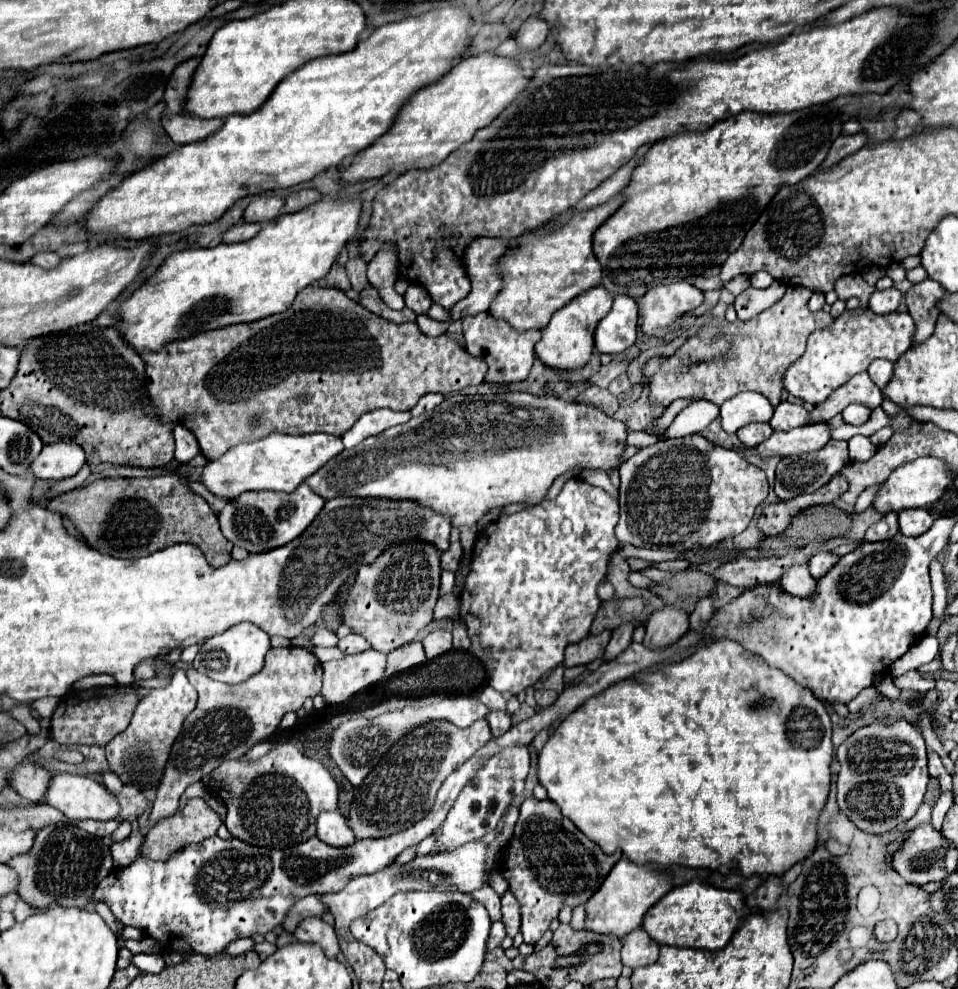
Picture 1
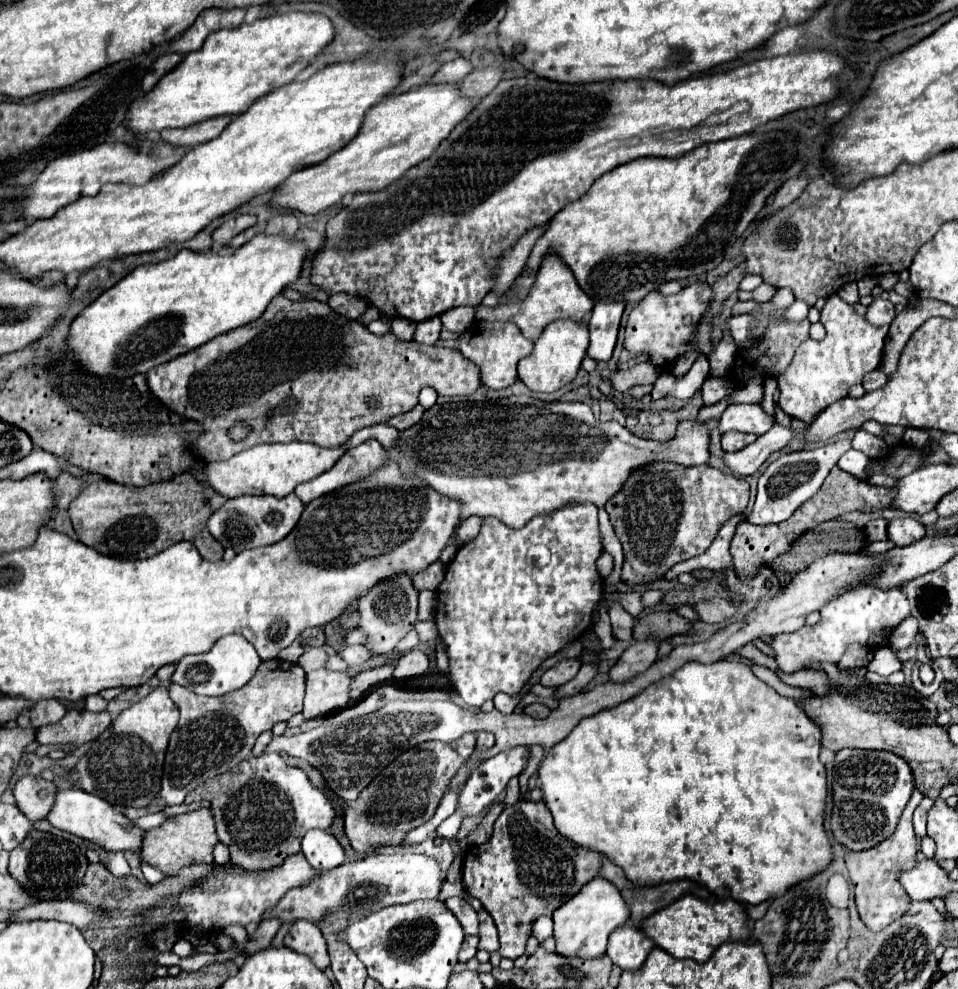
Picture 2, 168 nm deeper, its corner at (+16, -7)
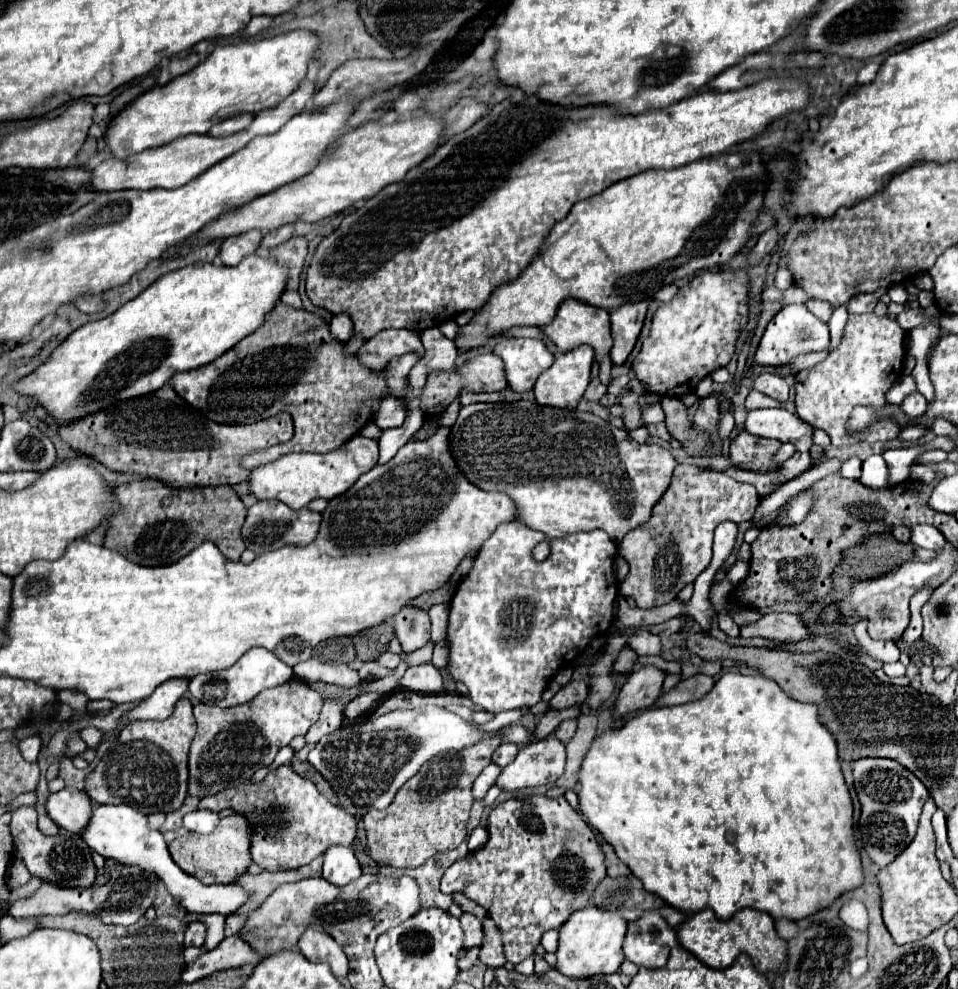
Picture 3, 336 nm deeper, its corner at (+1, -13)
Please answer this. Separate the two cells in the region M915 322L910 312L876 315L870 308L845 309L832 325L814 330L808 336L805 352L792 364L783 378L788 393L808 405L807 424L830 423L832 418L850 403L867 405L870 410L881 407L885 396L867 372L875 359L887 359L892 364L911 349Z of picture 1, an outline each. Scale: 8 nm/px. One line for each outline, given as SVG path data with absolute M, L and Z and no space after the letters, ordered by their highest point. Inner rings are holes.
M870 308L845 309L832 325L814 330L808 336L805 352L792 364L783 378L788 393L801 399L803 405L813 407L827 401L833 391L850 381L858 373L867 371L875 359L887 359L892 364L911 349L915 336L915 322L910 312L876 315Z
M863 371L833 391L827 401L810 407L807 424L830 423L850 403L861 403L870 410L876 409L881 407L884 398L882 390L873 383L868 372Z

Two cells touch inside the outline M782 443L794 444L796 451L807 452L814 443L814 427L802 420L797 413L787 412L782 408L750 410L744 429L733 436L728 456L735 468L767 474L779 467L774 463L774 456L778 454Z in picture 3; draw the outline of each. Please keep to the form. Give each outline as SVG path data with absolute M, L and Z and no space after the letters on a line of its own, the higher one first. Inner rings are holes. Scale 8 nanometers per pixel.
M782 408L748 411L744 429L757 437L794 444L796 451L807 452L814 443L814 427Z
M743 429L733 436L730 445L728 456L735 468L767 474L779 467L774 463L774 456L782 445L779 440L757 437Z

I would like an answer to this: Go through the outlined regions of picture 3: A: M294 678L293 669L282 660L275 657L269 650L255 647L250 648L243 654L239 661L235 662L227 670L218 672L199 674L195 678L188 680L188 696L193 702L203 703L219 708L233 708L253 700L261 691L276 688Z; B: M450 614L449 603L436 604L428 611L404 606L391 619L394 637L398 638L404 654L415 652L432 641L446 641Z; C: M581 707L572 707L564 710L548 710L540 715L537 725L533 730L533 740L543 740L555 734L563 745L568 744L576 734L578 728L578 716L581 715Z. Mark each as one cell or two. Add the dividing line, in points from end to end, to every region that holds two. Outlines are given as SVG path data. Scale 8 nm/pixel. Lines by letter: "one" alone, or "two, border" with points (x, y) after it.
A: one
B: two, border (428, 611), (429, 626), (430, 640)
C: two, border (577, 719), (565, 719), (553, 731), (554, 733)

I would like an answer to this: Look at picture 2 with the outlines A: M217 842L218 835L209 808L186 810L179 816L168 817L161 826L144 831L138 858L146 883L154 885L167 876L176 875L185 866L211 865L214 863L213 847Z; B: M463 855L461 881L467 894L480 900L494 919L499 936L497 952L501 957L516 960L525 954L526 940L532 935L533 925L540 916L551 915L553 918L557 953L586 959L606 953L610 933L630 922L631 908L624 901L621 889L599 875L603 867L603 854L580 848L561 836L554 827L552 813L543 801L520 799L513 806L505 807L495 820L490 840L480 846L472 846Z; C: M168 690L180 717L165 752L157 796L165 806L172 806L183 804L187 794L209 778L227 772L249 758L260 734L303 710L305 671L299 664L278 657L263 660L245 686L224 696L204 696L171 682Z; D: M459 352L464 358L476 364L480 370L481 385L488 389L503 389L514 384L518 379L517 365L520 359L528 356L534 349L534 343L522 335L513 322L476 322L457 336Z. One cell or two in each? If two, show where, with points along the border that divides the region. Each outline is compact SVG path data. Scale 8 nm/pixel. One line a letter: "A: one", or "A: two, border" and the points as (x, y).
A: two, border (141, 864), (147, 863), (167, 875)
B: two, border (598, 875), (590, 879), (571, 898), (558, 907), (552, 915)
C: one
D: one

